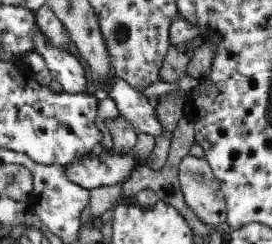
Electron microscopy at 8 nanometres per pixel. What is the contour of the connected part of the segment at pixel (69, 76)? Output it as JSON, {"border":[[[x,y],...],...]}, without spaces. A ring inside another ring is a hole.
{"border":[[[38,32],[37,52],[43,55],[48,62],[47,67],[53,79],[62,84],[64,92],[84,92],[88,83],[86,82],[86,71],[80,65],[77,57],[54,50],[54,47],[47,46],[47,41]]]}

